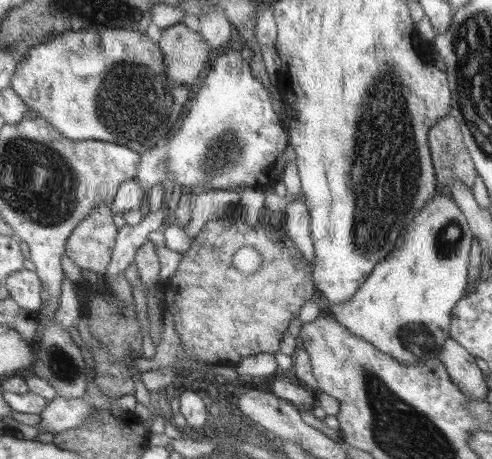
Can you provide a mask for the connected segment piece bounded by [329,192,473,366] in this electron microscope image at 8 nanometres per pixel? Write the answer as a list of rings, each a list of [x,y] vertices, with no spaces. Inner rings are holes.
[[[447,192],[435,194],[399,234],[397,246],[387,258],[375,264],[355,296],[345,304],[329,306],[329,316],[401,366],[417,366],[425,358],[437,358],[449,338],[451,312],[467,284],[467,252],[473,234],[469,228],[457,202]]]

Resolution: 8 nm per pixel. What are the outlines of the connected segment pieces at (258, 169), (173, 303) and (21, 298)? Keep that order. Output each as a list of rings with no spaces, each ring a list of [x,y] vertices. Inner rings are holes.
[[[221,48],[217,58],[213,60],[211,70],[205,74],[203,82],[197,84],[197,90],[193,92],[193,102],[189,102],[187,116],[183,118],[183,124],[167,138],[165,144],[155,144],[151,150],[139,152],[141,162],[137,166],[137,184],[145,190],[143,200],[147,202],[147,192],[151,186],[161,184],[165,188],[183,186],[185,192],[193,190],[241,190],[245,186],[253,188],[267,188],[277,184],[285,174],[285,164],[295,160],[297,154],[287,140],[287,128],[281,126],[281,120],[275,116],[273,106],[269,102],[269,96],[265,88],[261,86],[261,80],[257,80],[251,72],[251,66],[241,60],[239,52],[231,48]]]
[[[263,206],[263,210],[261,210],[261,222],[259,222],[257,226],[245,224],[239,214],[235,214],[235,218],[231,218],[231,220],[227,220],[227,222],[225,222],[225,218],[221,218],[221,220],[209,220],[209,222],[205,222],[205,226],[201,228],[201,232],[191,240],[191,246],[181,254],[181,262],[179,262],[175,274],[173,274],[167,282],[161,282],[163,306],[165,306],[165,308],[169,310],[169,314],[173,316],[173,324],[175,324],[175,330],[177,330],[177,334],[179,334],[181,346],[183,346],[183,350],[185,350],[185,356],[187,356],[191,362],[197,360],[197,362],[203,362],[203,364],[209,364],[209,366],[229,368],[229,366],[237,366],[237,362],[239,362],[241,358],[247,358],[247,356],[253,356],[253,354],[275,354],[275,352],[279,350],[279,342],[281,342],[281,336],[285,334],[285,330],[287,330],[287,326],[289,326],[289,320],[295,318],[295,314],[299,312],[299,308],[301,308],[301,306],[313,296],[313,292],[315,292],[315,284],[313,284],[313,276],[311,276],[311,274],[313,274],[313,266],[311,266],[309,260],[305,260],[305,256],[299,252],[299,248],[297,248],[297,246],[293,244],[293,240],[287,236],[287,232],[283,230],[283,222],[285,222],[285,214],[277,212],[277,214],[273,216],[273,224],[271,224],[271,212],[267,212],[265,206]],[[239,248],[253,248],[253,250],[261,256],[261,262],[259,262],[259,266],[255,268],[255,272],[243,274],[243,272],[239,272],[239,270],[233,266],[233,256],[237,254]]]
[[[25,268],[9,274],[3,280],[3,286],[9,292],[9,298],[15,300],[19,308],[25,308],[29,312],[39,312],[41,310],[41,290],[39,280],[35,272],[29,272]]]

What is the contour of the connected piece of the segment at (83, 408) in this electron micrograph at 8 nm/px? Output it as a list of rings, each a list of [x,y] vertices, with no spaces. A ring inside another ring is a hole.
[[[57,396],[49,402],[49,406],[45,406],[45,410],[41,410],[39,428],[43,428],[45,434],[55,436],[57,432],[53,432],[53,430],[65,432],[65,430],[81,426],[93,410],[95,410],[93,404],[85,402],[83,398],[65,400],[65,398]]]

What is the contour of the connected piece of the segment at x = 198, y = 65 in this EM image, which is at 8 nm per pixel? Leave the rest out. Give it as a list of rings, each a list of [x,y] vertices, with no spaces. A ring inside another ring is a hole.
[[[173,24],[161,32],[157,44],[163,50],[165,68],[173,82],[195,84],[199,80],[211,52],[211,46],[201,34],[187,30],[183,24]]]

